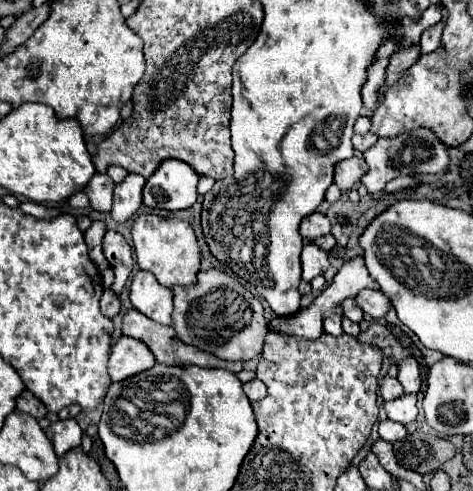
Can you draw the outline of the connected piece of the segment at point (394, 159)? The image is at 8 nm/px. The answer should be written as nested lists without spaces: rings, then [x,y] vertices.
[[[417,127],[413,131],[407,131],[399,137],[391,139],[379,139],[369,151],[363,153],[365,161],[369,163],[369,173],[361,177],[361,183],[367,187],[369,193],[377,193],[395,177],[401,175],[419,175],[419,173],[439,173],[447,169],[449,165],[449,145],[445,145],[433,129]]]

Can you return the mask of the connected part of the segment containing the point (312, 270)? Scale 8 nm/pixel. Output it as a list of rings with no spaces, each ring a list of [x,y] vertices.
[[[307,243],[301,253],[301,265],[303,265],[303,281],[311,281],[327,271],[329,259],[327,253],[321,251],[315,243]]]

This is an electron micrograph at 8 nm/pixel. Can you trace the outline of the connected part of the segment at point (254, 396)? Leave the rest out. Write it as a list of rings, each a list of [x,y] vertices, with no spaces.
[[[255,377],[255,379],[251,379],[249,383],[245,383],[243,385],[243,389],[245,389],[245,395],[249,397],[249,401],[257,401],[257,399],[263,399],[265,395],[267,395],[267,389],[265,389],[265,385]]]

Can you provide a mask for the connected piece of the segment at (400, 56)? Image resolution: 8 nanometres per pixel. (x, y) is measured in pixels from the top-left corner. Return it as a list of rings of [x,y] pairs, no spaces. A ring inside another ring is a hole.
[[[409,45],[407,49],[399,49],[391,61],[389,61],[389,69],[387,69],[387,83],[385,85],[393,85],[395,81],[399,81],[399,77],[421,57],[421,49],[419,45]]]

